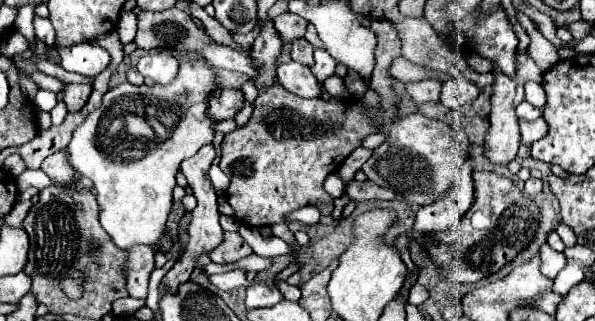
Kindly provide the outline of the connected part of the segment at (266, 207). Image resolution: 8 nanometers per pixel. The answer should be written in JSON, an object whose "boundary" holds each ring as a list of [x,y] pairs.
{"boundary":[[[371,19],[371,29],[377,35],[377,51],[375,59],[377,65],[373,69],[373,81],[371,89],[381,97],[381,109],[365,107],[361,101],[341,101],[341,99],[303,99],[299,95],[287,93],[277,81],[271,85],[271,89],[265,89],[255,99],[255,109],[245,127],[235,129],[233,133],[227,133],[221,145],[221,163],[219,167],[229,175],[231,185],[227,189],[227,201],[237,211],[237,219],[251,227],[265,227],[281,223],[283,217],[295,209],[301,209],[305,205],[313,205],[317,201],[333,201],[323,191],[323,181],[329,173],[333,173],[349,155],[353,149],[361,147],[363,139],[371,133],[379,133],[385,125],[397,117],[397,103],[399,95],[393,89],[393,77],[389,73],[389,67],[395,57],[401,55],[401,41],[399,33],[393,27],[393,23],[383,19]]]}

